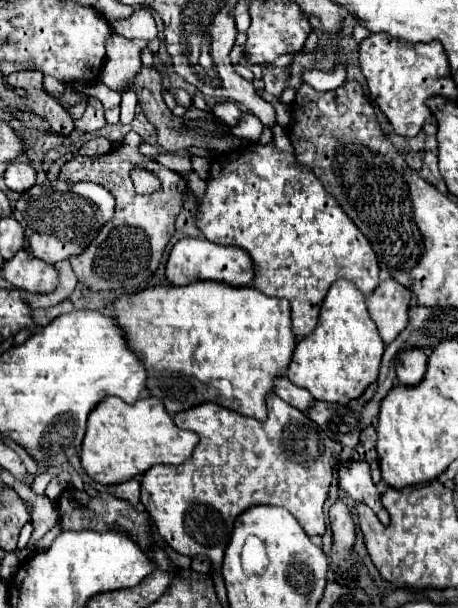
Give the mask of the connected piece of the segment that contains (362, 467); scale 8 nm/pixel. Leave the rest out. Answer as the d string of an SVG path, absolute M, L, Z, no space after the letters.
M366 460L342 462L338 468L338 478L340 478L340 490L344 494L348 494L354 502L370 506L382 524L390 522L386 508L380 504L380 494L370 478L370 466Z

